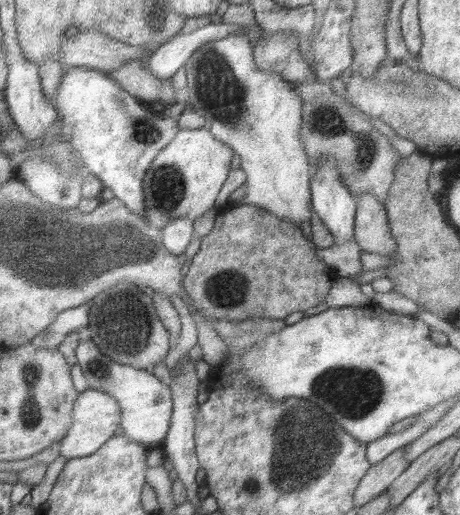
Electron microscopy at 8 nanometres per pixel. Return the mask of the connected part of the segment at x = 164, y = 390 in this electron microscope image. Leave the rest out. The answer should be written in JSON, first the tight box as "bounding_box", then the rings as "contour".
{"bounding_box":[78,341,174,449],"contour":[[[94,341],[80,343],[78,357],[91,387],[100,391],[110,391],[110,395],[114,395],[122,403],[122,409],[125,411],[124,434],[134,441],[146,443],[151,449],[158,448],[160,445],[164,447],[174,423],[172,385],[166,384],[152,370],[142,370],[116,361],[110,355],[106,355]]]}

